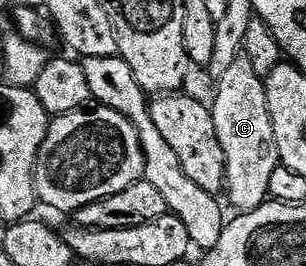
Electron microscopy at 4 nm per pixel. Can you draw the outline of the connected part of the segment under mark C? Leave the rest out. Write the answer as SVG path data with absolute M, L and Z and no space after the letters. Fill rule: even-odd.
M240 55L226 69L215 85L216 101L210 107L222 154L226 154L226 197L237 213L249 212L269 199L268 187L274 170L281 167L278 142L274 138L274 122L266 102L265 77L254 74L250 58Z

